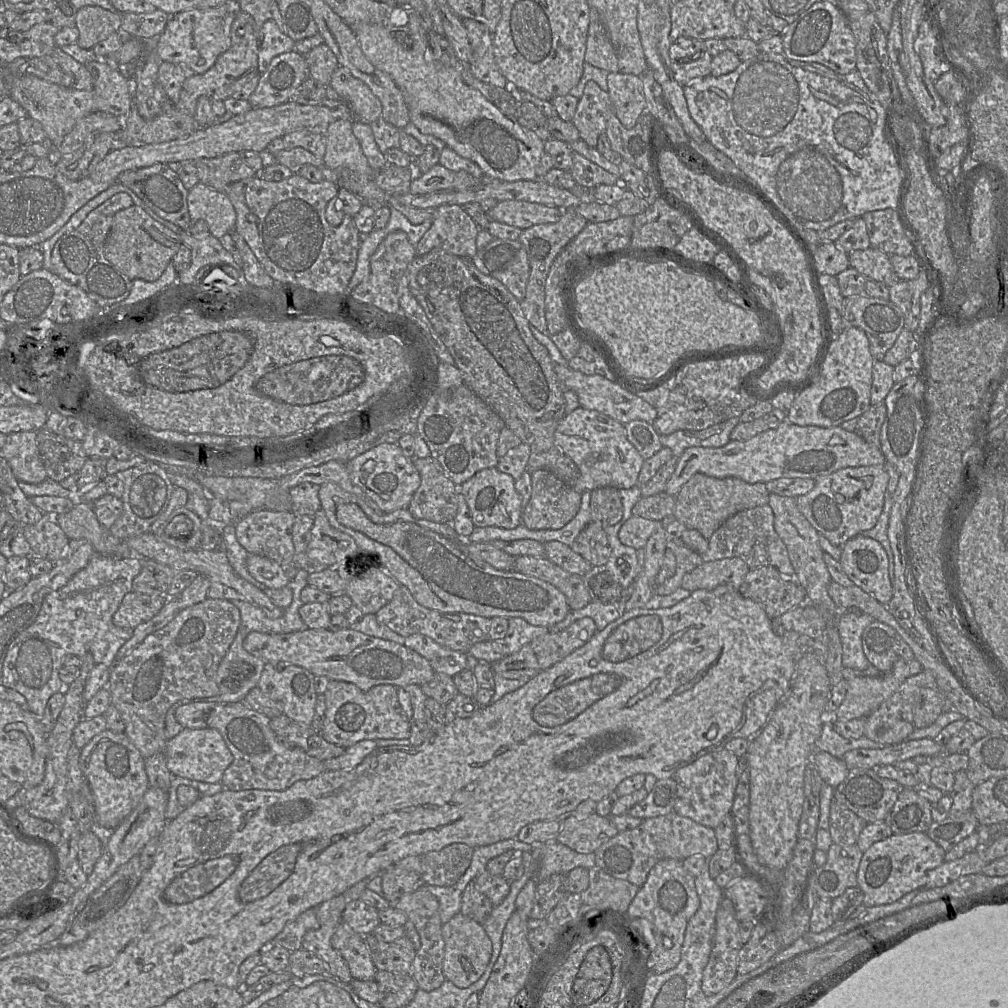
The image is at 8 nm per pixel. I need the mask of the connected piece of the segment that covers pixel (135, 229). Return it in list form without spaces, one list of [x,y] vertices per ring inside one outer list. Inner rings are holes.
[[[132,205],[115,214],[104,254],[106,259],[130,280],[153,282],[162,275],[180,245],[178,235],[155,221],[141,207]]]

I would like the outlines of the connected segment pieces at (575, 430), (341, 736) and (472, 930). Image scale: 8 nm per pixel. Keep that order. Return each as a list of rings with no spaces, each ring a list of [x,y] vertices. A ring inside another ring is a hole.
[[[578,407],[560,421],[554,440],[555,445],[579,468],[586,490],[601,487],[620,490],[637,485],[644,459],[627,439],[625,426],[609,416]]]
[[[330,680],[324,692],[326,710],[321,730],[329,743],[345,750],[363,740],[409,739],[410,721],[402,710],[397,687],[380,684],[362,691],[354,684]]]
[[[462,913],[455,915],[443,925],[445,951],[443,974],[458,988],[467,988],[480,979],[485,972],[492,954],[492,942],[483,925]]]

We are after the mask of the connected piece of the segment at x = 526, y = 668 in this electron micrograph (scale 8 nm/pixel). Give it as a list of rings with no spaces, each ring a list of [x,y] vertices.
[[[525,645],[520,651],[493,663],[492,668],[494,674],[500,673],[507,679],[518,679],[524,676],[534,677],[541,671],[530,645]]]

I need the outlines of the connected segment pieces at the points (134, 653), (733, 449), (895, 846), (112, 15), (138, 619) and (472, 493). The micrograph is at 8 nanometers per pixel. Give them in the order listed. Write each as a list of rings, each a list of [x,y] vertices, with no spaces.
[[[209,599],[181,611],[163,628],[148,635],[128,655],[111,667],[108,689],[111,705],[121,715],[124,733],[144,759],[164,753],[166,747],[165,718],[168,709],[176,702],[188,698],[215,697],[220,694],[216,683],[218,666],[235,639],[240,626],[239,609],[232,601]]]
[[[786,417],[777,428],[761,432],[749,440],[730,440],[725,446],[718,448],[687,448],[679,458],[664,492],[676,497],[682,486],[696,473],[719,479],[736,477],[755,484],[779,478],[816,479],[843,468],[872,465],[884,466],[889,475],[887,492],[893,495],[899,482],[899,474],[894,466],[887,464],[880,447],[868,443],[856,432],[849,432],[841,426],[799,426],[788,421]]]
[[[925,832],[892,834],[872,844],[860,861],[857,885],[863,892],[865,905],[883,905],[897,901],[905,894],[923,888],[927,872],[945,861],[946,851]]]
[[[84,6],[78,9],[75,26],[78,29],[76,44],[83,49],[92,49],[96,44],[121,30],[122,14],[99,6]]]
[[[131,591],[127,593],[114,613],[113,623],[119,628],[135,629],[152,619],[164,606],[167,598]]]
[[[487,468],[477,472],[459,487],[459,494],[465,497],[475,527],[514,529],[522,524],[522,498],[516,491],[515,482],[511,475],[497,468]]]

